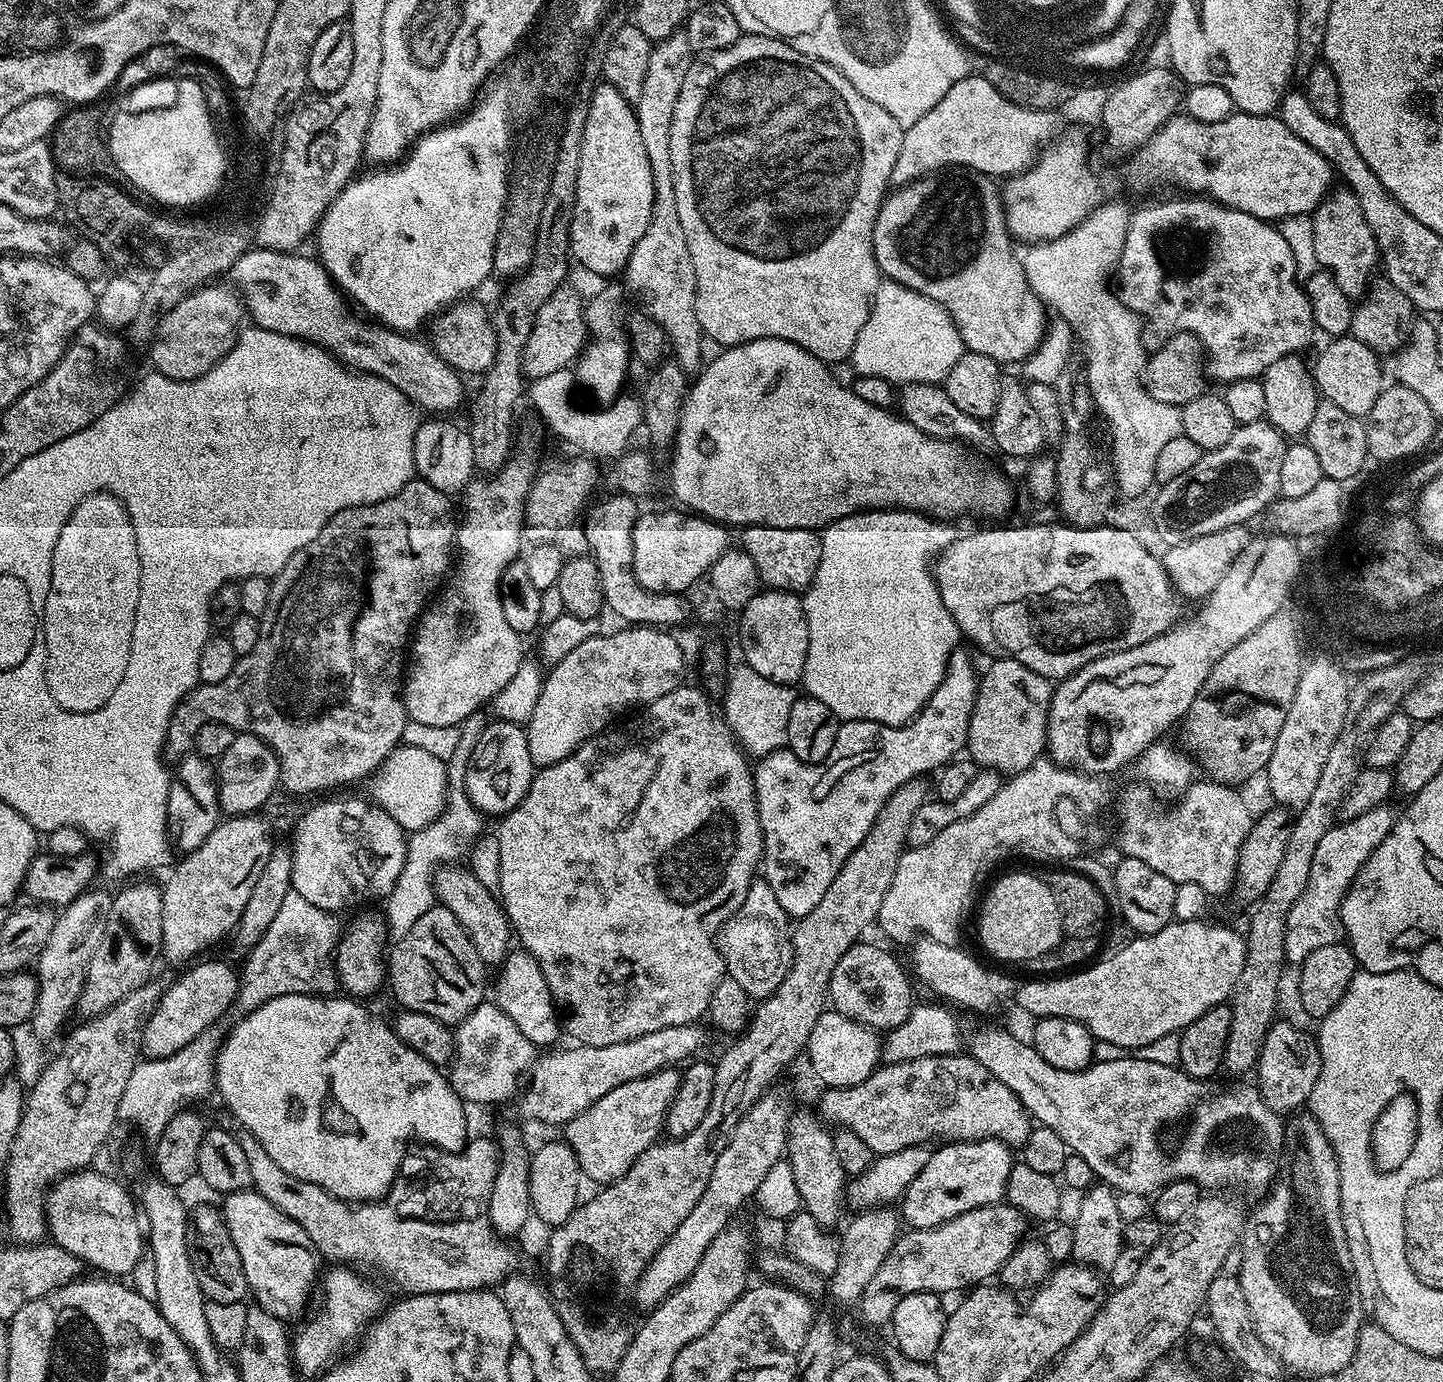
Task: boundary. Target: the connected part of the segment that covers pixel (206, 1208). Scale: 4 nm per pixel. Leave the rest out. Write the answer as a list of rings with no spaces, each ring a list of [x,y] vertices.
[[[200,1204],[196,1209],[191,1209],[188,1217],[188,1249],[194,1274],[198,1274],[198,1286],[202,1286],[207,1299],[214,1302],[241,1302],[249,1295],[242,1258],[238,1258],[238,1250],[230,1238],[230,1230],[226,1230],[219,1207]]]

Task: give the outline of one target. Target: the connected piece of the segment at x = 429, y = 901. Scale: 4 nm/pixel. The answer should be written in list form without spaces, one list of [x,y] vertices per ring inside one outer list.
[[[452,790],[444,802],[444,811],[440,817],[430,822],[430,826],[407,837],[402,874],[398,874],[398,882],[394,886],[392,895],[386,900],[386,905],[388,904],[386,923],[393,937],[404,936],[406,930],[410,930],[410,926],[414,926],[414,922],[418,922],[418,918],[437,903],[436,888],[432,885],[436,869],[446,864],[463,861],[463,856],[465,859],[466,853],[485,831],[484,823],[486,823],[485,817],[473,806],[471,795],[467,791]]]

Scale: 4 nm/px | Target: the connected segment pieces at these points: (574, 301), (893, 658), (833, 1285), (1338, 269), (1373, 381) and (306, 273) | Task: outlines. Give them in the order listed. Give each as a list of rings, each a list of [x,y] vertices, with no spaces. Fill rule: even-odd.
[[[561,286],[554,290],[550,294],[550,298],[546,298],[546,302],[542,302],[542,310],[538,310],[538,314],[534,318],[534,330],[524,347],[524,374],[529,381],[546,381],[550,374],[575,365],[580,353],[585,351],[586,344],[584,344],[584,339],[587,341],[590,336],[587,324],[584,321],[585,301],[582,297],[580,298],[574,289],[568,287]]]
[[[874,508],[870,512],[855,512],[846,518],[838,518],[820,532],[822,558],[818,562],[818,570],[814,574],[812,585],[802,596],[806,622],[810,630],[810,646],[806,654],[802,688],[807,695],[818,698],[818,702],[826,702],[826,706],[830,706],[830,710],[841,721],[873,720],[879,724],[889,724],[897,728],[900,724],[911,722],[917,712],[928,703],[937,686],[944,681],[948,660],[958,648],[956,639],[961,639],[962,636],[950,610],[946,610],[942,602],[932,569],[936,557],[957,539],[958,532],[948,524],[951,523],[926,516],[923,512],[907,512],[905,508]]]
[[[892,1206],[860,1210],[853,1216],[856,1217],[849,1222],[844,1237],[839,1237],[837,1264],[830,1275],[830,1292],[840,1292],[840,1296],[844,1296],[844,1306],[859,1301],[870,1278],[878,1274],[878,1266],[882,1266],[902,1232],[901,1213]]]
[[[1348,187],[1338,188],[1329,191],[1323,202],[1316,207],[1316,211],[1311,213],[1314,254],[1317,265],[1333,276],[1344,294],[1351,298],[1360,298],[1370,287],[1372,271],[1375,268],[1377,271],[1381,263],[1380,251],[1370,225],[1366,222],[1366,214],[1362,214],[1362,206],[1358,206],[1358,198]]]
[[[1351,334],[1329,339],[1327,343],[1316,365],[1313,363],[1310,368],[1317,393],[1323,399],[1334,402],[1334,406],[1346,410],[1346,414],[1366,418],[1374,402],[1378,402],[1378,394],[1386,387],[1384,372],[1380,369],[1381,357],[1370,346],[1366,346],[1366,342],[1358,342],[1358,338]]]
[[[256,246],[236,260],[234,284],[246,305],[247,315],[248,312],[252,315],[251,323],[255,327],[265,328],[283,336],[295,336],[297,340],[307,340],[309,344],[325,348],[349,369],[390,382],[390,386],[402,390],[408,401],[425,413],[428,411],[428,414],[452,414],[448,412],[454,411],[464,400],[461,373],[454,371],[425,341],[423,344],[420,340],[412,340],[416,338],[403,332],[395,332],[393,328],[387,328],[384,324],[357,314],[319,259],[311,255],[296,255],[300,254],[295,251],[272,252],[268,248]]]

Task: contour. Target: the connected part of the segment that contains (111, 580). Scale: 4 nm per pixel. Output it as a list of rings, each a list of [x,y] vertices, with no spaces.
[[[94,492],[80,500],[54,548],[54,588],[48,597],[48,687],[58,706],[70,713],[90,713],[112,700],[132,653],[134,618],[141,594],[141,559],[127,508],[112,493]]]

